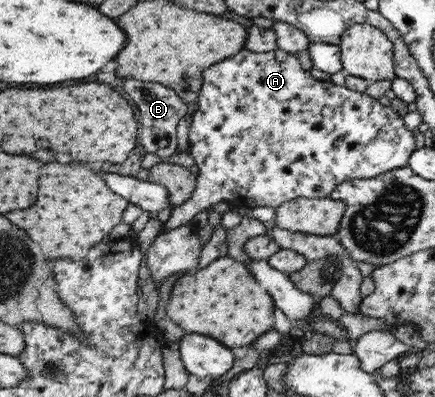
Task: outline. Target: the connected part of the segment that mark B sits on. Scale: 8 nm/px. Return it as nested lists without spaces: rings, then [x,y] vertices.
[[[126,79],[122,81],[122,91],[130,97],[130,101],[134,103],[136,111],[138,111],[138,137],[140,137],[140,145],[145,149],[146,153],[150,153],[158,158],[167,159],[176,151],[176,125],[180,121],[180,117],[186,115],[186,105],[183,101],[167,86],[159,83],[148,83],[148,81],[134,81],[134,79]]]

